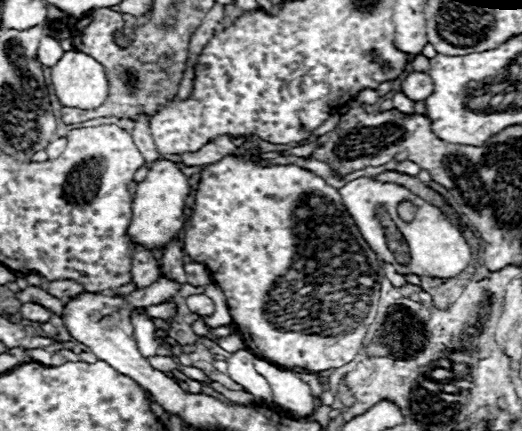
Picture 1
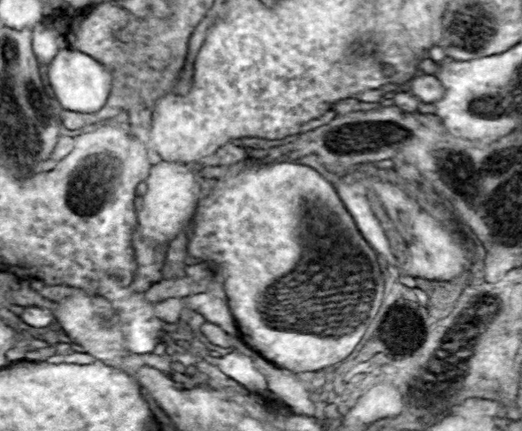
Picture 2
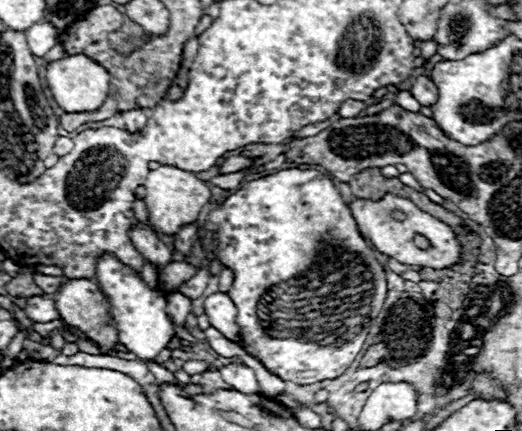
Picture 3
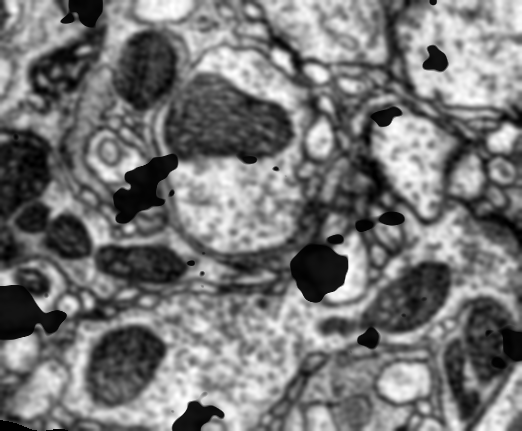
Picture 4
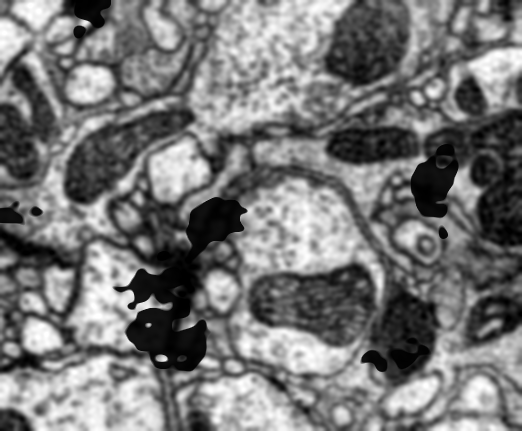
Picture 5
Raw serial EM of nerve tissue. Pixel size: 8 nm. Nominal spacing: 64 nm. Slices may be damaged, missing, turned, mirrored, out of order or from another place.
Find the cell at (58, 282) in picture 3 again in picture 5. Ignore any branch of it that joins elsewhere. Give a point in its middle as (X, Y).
(27, 278)

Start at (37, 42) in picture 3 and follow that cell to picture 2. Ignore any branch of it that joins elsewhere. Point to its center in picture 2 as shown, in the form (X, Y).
(45, 43)

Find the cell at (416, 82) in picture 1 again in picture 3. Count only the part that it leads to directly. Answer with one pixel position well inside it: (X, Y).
(424, 91)

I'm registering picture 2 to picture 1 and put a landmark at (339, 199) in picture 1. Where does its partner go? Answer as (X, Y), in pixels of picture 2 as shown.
(335, 194)

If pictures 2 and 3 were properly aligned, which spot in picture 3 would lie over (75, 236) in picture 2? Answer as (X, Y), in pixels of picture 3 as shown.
(74, 230)

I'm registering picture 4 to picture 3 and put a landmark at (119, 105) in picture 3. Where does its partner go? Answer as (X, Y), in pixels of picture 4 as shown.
(372, 358)

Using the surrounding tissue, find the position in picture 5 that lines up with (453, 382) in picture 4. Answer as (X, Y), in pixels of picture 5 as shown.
(39, 92)

